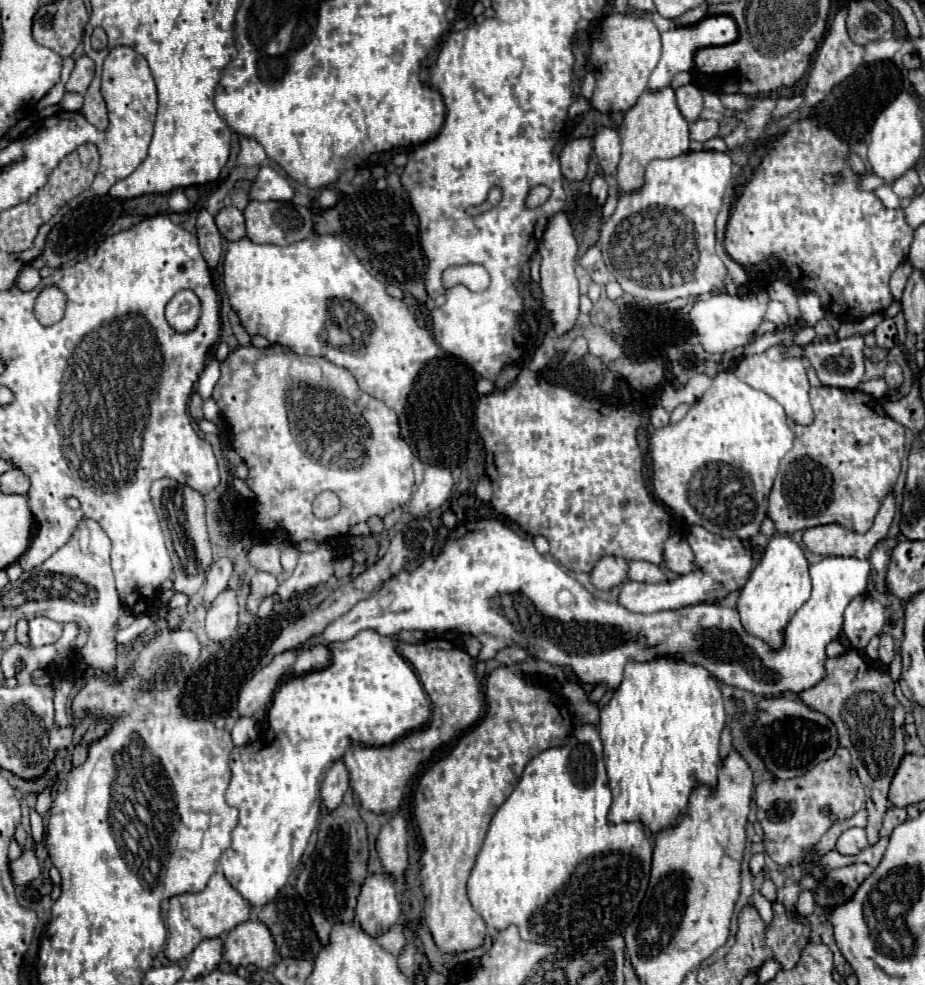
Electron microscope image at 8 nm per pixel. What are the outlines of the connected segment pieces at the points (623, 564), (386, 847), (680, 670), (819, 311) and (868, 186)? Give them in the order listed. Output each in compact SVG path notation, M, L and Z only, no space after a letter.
M605 556L591 570L591 584L597 590L611 590L627 580L627 560Z
M395 814L387 824L381 826L377 836L377 854L383 862L385 872L401 878L407 868L407 830L401 814Z
M655 658L649 662L629 660L623 682L609 704L601 710L599 732L605 748L605 766L613 804L609 822L639 820L651 834L675 824L687 810L687 800L697 784L715 784L719 768L719 736L725 726L725 706L719 680L699 664L685 664L677 658Z
M813 292L809 294L803 294L799 296L801 300L801 320L787 320L781 330L795 330L795 332L801 332L803 328L813 328L819 320L825 318L825 312L819 304L819 296L815 296Z
M875 174L859 176L859 186L861 186L863 190L877 190L879 186L885 186L885 184L889 184L889 182L885 182L883 178L879 178L879 176L875 176Z

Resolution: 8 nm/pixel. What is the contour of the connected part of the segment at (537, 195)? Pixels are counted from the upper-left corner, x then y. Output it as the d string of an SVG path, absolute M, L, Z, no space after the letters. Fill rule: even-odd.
M533 188L531 192L529 192L529 206L533 206L533 208L537 208L537 206L541 206L547 198L549 198L549 194L551 194L551 190L549 188Z

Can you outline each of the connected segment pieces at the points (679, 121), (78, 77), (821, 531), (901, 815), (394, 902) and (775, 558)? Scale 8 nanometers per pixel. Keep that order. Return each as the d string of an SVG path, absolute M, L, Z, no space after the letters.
M665 86L657 92L643 92L637 104L625 112L623 126L619 126L621 160L617 166L617 184L621 192L633 192L643 184L645 166L655 158L675 158L689 152L689 122L677 108L675 92Z
M81 56L75 62L75 70L71 72L71 78L67 82L67 92L79 92L85 94L95 74L95 62L89 56Z
M889 492L869 532L859 534L839 524L827 524L807 528L803 534L803 542L811 552L817 552L821 556L855 556L863 560L869 558L875 544L887 536L893 516L895 516L895 494Z
M889 808L889 812L885 814L885 820L883 820L883 826L879 830L879 836L889 836L893 832L893 828L897 824L901 824L905 818L907 818L907 812L903 808Z
M383 872L367 876L355 908L355 920L361 924L361 928L371 936L379 936L397 924L399 918L401 902L395 880Z
M775 534L755 570L749 576L749 582L739 592L737 610L741 614L743 628L771 644L773 648L783 646L781 630L791 620L791 616L803 606L811 596L811 578L809 578L809 560L805 558L803 548L785 534Z

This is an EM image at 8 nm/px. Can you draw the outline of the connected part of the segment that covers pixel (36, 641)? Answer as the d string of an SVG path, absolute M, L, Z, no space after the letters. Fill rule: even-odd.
M33 618L29 622L29 638L31 646L45 646L45 644L55 644L61 636L63 626L59 622L47 620L47 618Z

